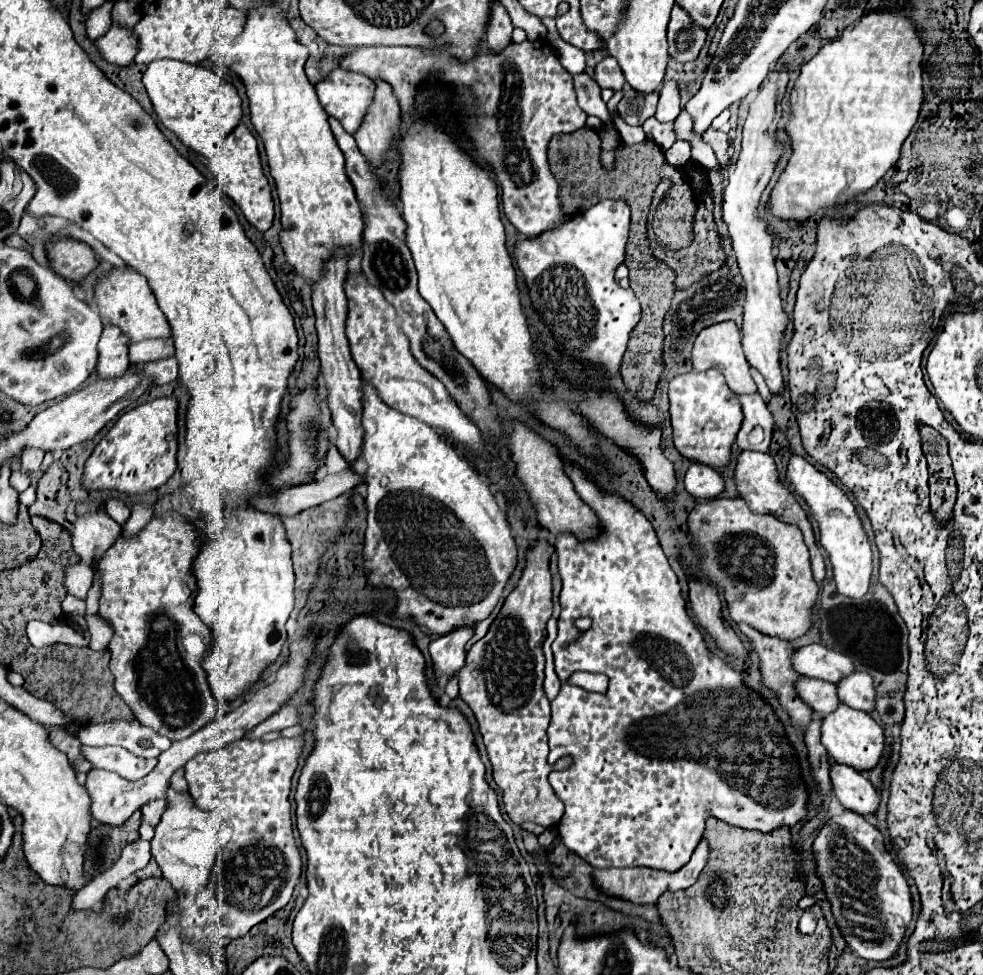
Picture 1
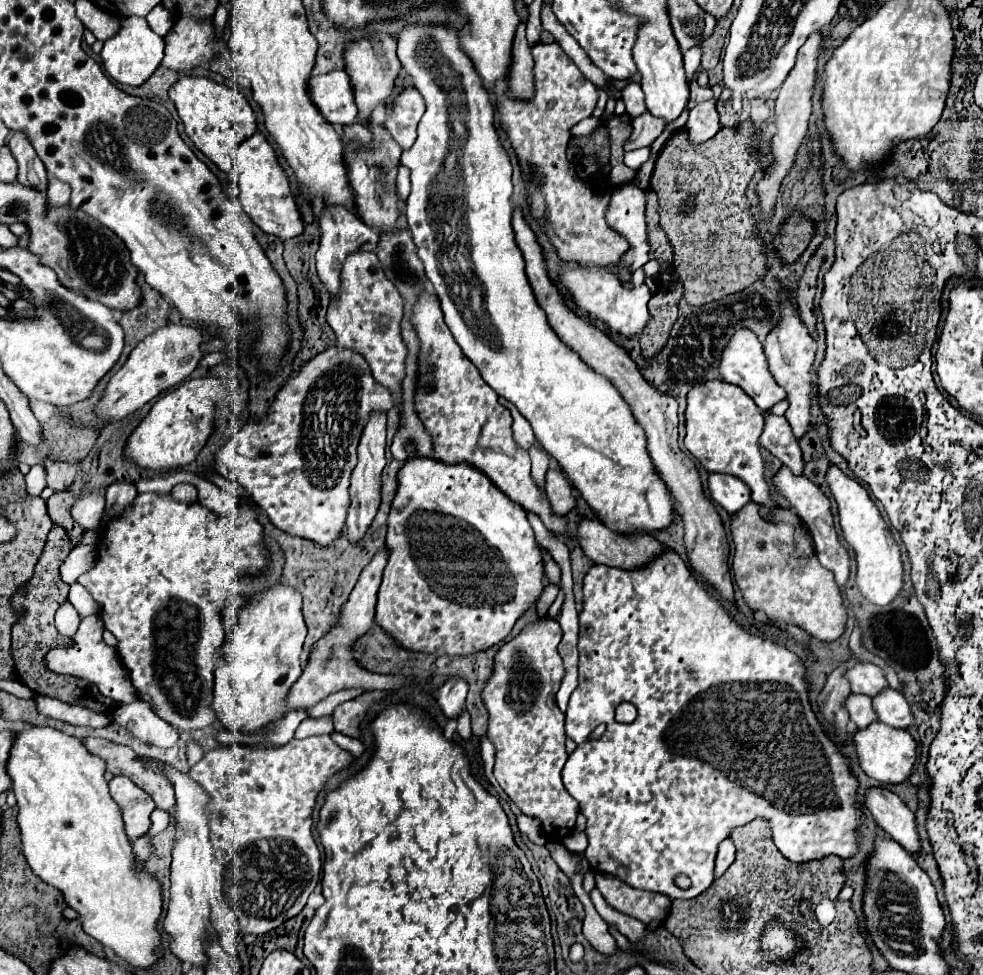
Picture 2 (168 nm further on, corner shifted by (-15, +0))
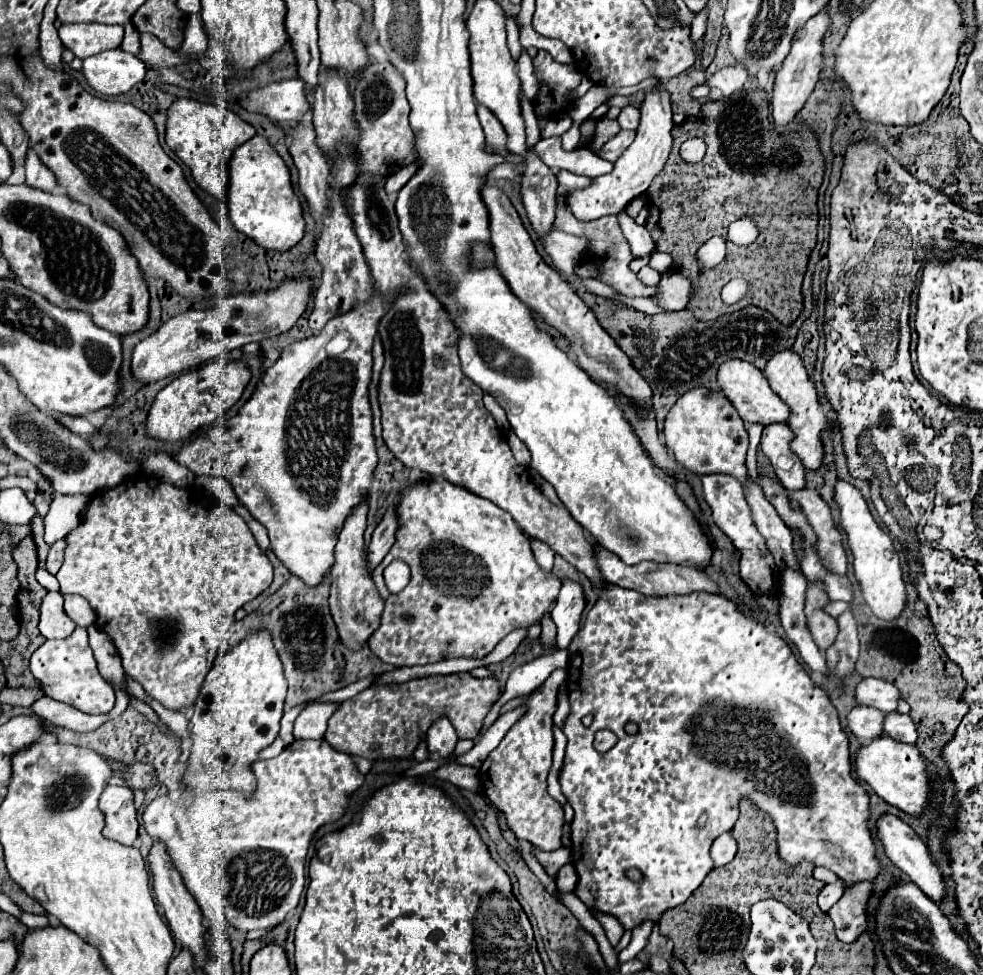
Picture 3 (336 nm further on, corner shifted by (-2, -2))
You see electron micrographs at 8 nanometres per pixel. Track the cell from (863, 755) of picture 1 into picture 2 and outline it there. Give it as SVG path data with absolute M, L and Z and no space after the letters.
M872 722L868 728L856 730L856 734L852 736L854 746L856 746L856 754L860 760L860 768L874 780L882 782L882 784L900 784L910 776L910 770L916 762L916 746L914 746L914 738L902 730L902 728L892 728L888 724L882 722Z

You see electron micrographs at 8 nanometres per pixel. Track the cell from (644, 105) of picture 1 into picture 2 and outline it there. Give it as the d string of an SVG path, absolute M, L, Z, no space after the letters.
M644 112L644 116L636 116L636 120L630 122L632 124L632 136L628 138L624 150L636 150L636 148L644 148L644 146L652 146L652 142L662 134L664 130L664 120L660 120L658 116L652 116L650 112Z

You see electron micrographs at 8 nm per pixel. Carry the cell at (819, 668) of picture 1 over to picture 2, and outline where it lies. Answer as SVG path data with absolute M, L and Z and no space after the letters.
M854 660L848 664L846 668L846 680L850 682L852 692L856 694L866 694L866 696L874 696L878 694L882 688L888 686L884 672L880 670L880 666L872 664L872 662L860 662Z

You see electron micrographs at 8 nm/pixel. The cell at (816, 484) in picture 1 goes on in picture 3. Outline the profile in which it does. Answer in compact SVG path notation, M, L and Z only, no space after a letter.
M843 480L837 482L837 486L835 486L835 502L839 506L841 524L843 524L843 530L847 532L849 548L851 548L853 558L855 558L853 560L855 578L861 584L861 590L863 590L863 596L865 596L865 600L869 604L869 608L881 620L891 622L891 620L899 618L901 612L905 610L905 604L907 604L907 592L905 592L905 580L903 580L901 562L899 562L899 556L895 554L893 540L891 540L889 532L879 528L879 524L875 522L875 518L869 512L869 506L867 506L865 498L849 482L843 482Z

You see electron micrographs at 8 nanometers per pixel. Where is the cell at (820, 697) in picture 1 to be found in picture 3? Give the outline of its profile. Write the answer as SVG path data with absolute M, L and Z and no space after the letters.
M857 706L847 716L851 732L859 740L873 740L883 736L883 712L871 706Z

